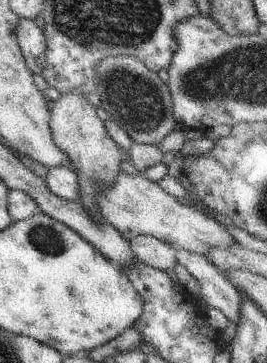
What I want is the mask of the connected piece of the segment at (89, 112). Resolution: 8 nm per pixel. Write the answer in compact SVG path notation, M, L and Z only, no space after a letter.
M80 90L67 92L54 102L51 109L50 130L56 146L66 152L70 160L70 168L76 174L78 188L80 188L80 204L86 208L88 216L96 222L107 221L100 212L100 206L96 202L98 192L102 194L106 188L114 186L118 174L120 174L123 160L122 149L108 136L104 123L96 115L96 107L90 104Z

